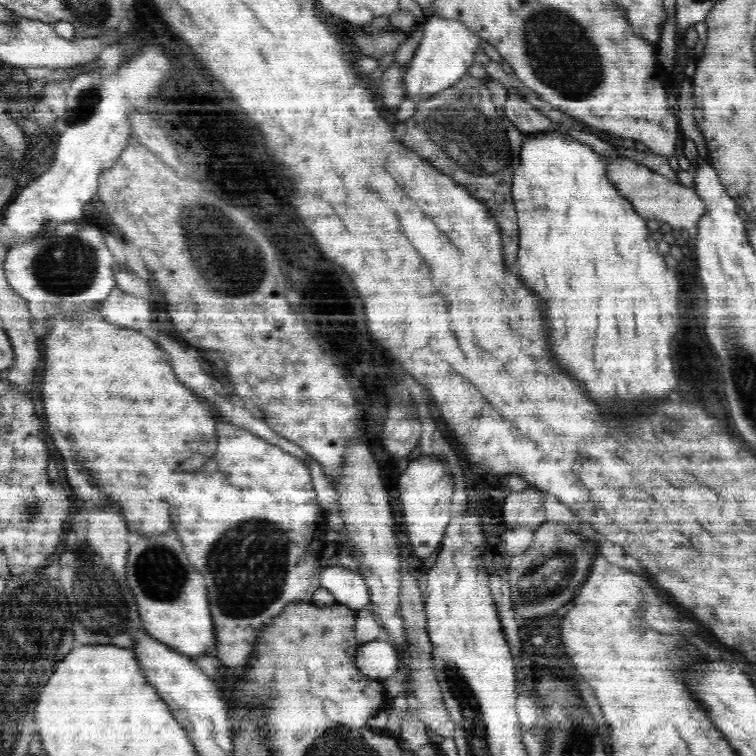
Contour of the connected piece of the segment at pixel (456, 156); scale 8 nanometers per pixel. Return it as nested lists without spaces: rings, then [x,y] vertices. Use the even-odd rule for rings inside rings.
[[[466,73],[440,96],[418,103],[418,134],[404,134],[402,142],[434,164],[442,174],[462,184],[474,198],[482,200],[502,230],[504,258],[508,268],[516,268],[518,256],[518,223],[512,196],[514,171],[526,135],[505,115],[498,115],[492,103],[486,79]],[[442,130],[442,132],[436,132]],[[466,164],[466,166],[464,166]]]

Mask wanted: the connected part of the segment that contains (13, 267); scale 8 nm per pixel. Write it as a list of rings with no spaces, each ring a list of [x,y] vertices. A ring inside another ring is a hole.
[[[86,221],[62,222],[40,238],[17,241],[6,254],[7,281],[27,300],[36,328],[40,316],[48,318],[60,312],[90,312],[94,304],[104,300],[117,287],[112,251],[98,227]]]

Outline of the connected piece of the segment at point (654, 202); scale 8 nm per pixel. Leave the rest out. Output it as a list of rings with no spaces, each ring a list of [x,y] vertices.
[[[624,156],[616,159],[602,157],[606,159],[606,173],[608,173],[610,181],[616,185],[618,191],[632,203],[636,212],[645,220],[666,222],[681,230],[696,227],[700,218],[705,214],[704,201],[694,189],[688,188],[680,182],[669,180],[646,165]]]

